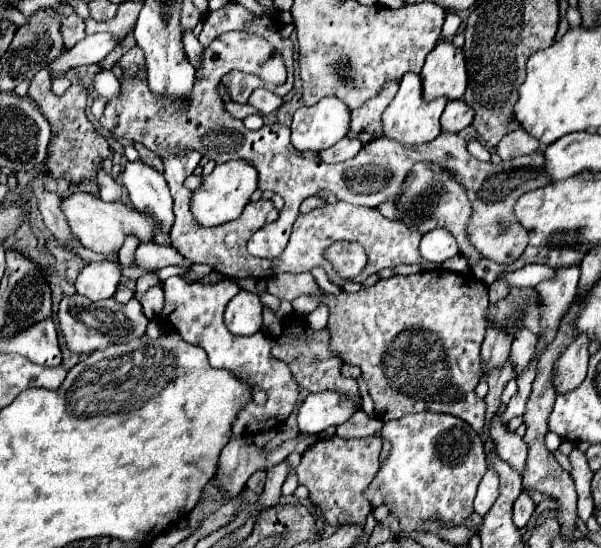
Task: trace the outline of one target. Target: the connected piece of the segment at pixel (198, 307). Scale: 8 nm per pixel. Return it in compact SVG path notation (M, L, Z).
M169 277L163 283L163 291L165 291L165 303L163 303L163 311L159 313L161 325L169 325L175 331L179 331L181 339L185 339L187 343L203 347L209 355L211 367L229 369L239 379L243 379L251 389L257 383L267 391L267 403L263 407L257 407L253 401L249 401L243 407L243 411L239 411L237 421L233 425L233 435L235 437L257 435L261 431L275 429L281 423L285 423L287 417L299 407L299 401L297 401L299 385L295 383L289 367L271 355L271 347L275 339L261 331L249 337L235 337L233 333L229 333L229 329L223 323L225 305L233 295L239 293L239 285L231 279L223 279L211 285L211 283L201 283L201 281L187 283L181 277Z

